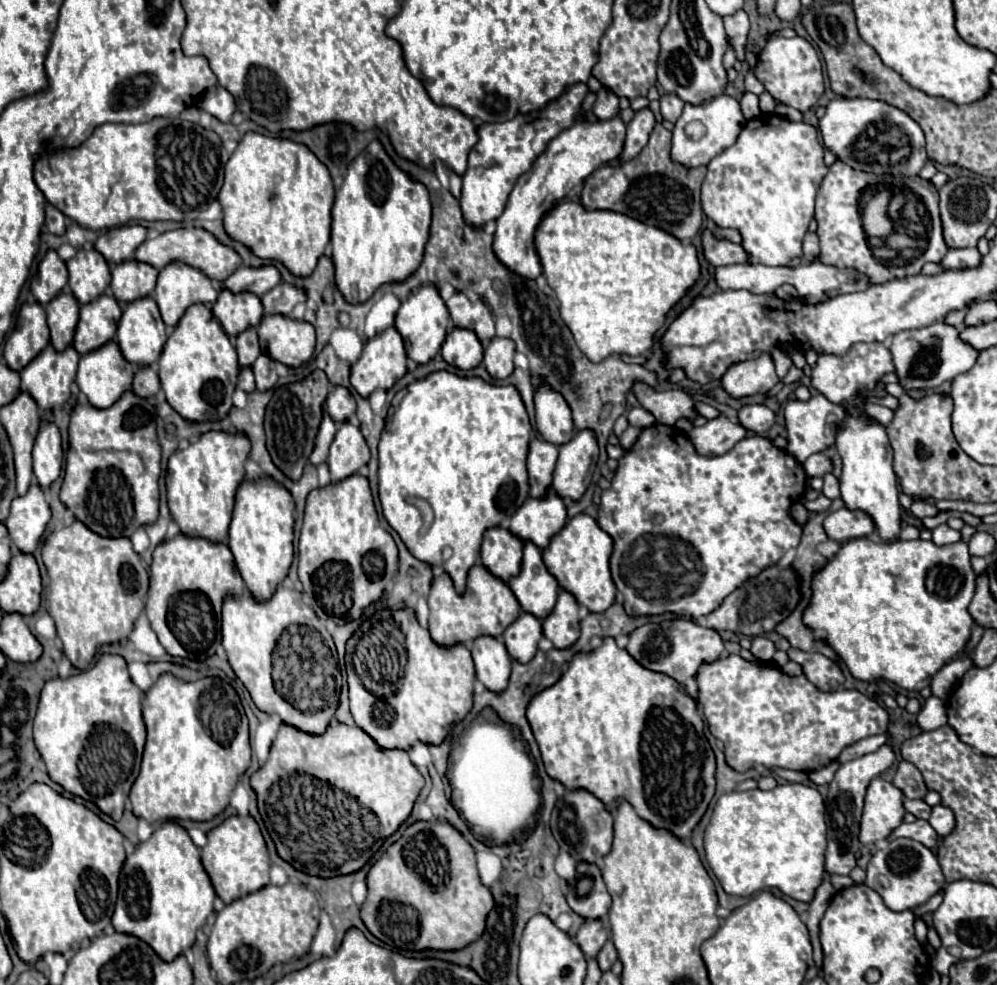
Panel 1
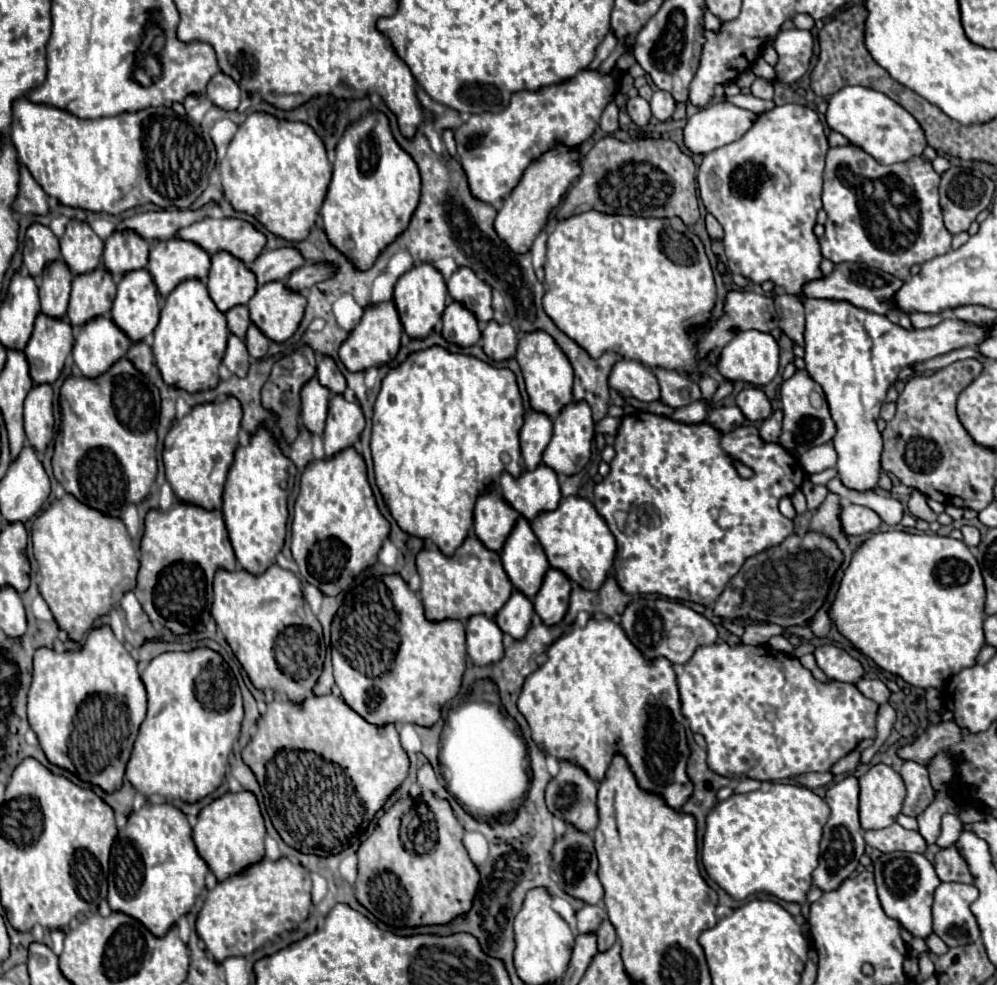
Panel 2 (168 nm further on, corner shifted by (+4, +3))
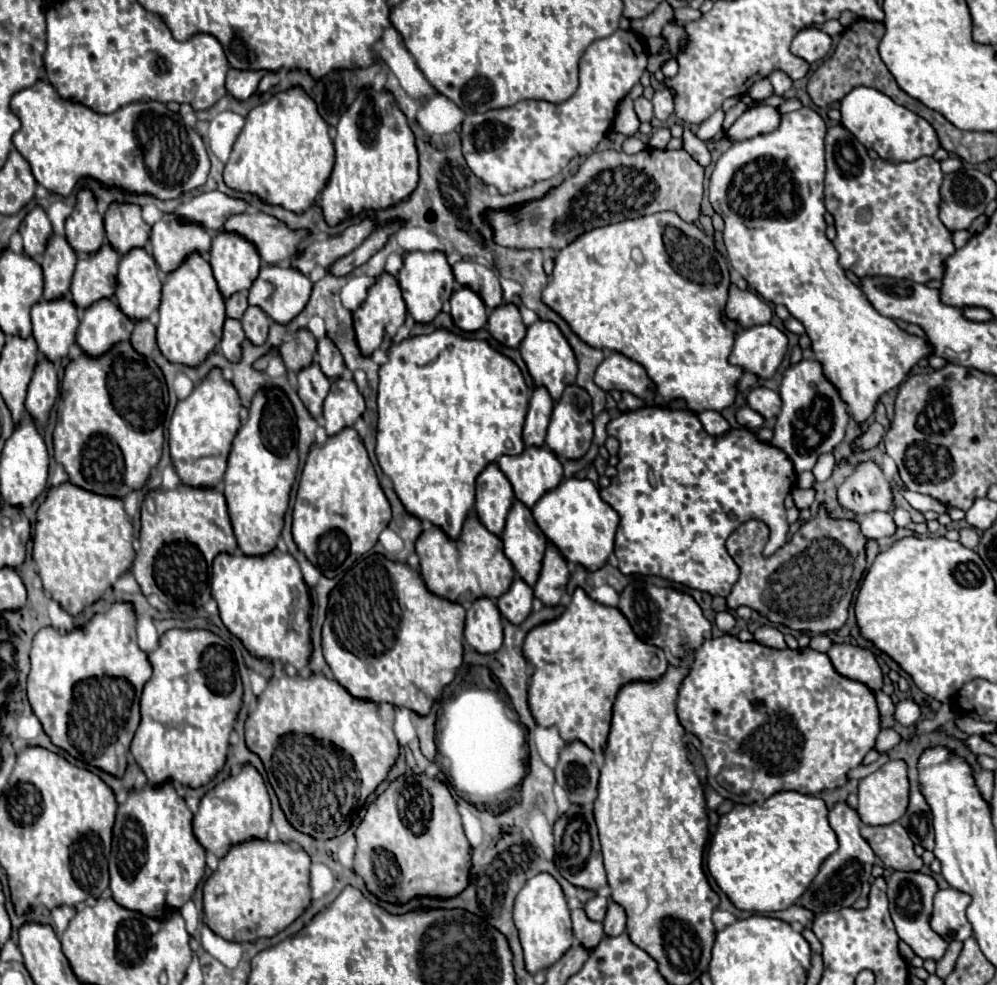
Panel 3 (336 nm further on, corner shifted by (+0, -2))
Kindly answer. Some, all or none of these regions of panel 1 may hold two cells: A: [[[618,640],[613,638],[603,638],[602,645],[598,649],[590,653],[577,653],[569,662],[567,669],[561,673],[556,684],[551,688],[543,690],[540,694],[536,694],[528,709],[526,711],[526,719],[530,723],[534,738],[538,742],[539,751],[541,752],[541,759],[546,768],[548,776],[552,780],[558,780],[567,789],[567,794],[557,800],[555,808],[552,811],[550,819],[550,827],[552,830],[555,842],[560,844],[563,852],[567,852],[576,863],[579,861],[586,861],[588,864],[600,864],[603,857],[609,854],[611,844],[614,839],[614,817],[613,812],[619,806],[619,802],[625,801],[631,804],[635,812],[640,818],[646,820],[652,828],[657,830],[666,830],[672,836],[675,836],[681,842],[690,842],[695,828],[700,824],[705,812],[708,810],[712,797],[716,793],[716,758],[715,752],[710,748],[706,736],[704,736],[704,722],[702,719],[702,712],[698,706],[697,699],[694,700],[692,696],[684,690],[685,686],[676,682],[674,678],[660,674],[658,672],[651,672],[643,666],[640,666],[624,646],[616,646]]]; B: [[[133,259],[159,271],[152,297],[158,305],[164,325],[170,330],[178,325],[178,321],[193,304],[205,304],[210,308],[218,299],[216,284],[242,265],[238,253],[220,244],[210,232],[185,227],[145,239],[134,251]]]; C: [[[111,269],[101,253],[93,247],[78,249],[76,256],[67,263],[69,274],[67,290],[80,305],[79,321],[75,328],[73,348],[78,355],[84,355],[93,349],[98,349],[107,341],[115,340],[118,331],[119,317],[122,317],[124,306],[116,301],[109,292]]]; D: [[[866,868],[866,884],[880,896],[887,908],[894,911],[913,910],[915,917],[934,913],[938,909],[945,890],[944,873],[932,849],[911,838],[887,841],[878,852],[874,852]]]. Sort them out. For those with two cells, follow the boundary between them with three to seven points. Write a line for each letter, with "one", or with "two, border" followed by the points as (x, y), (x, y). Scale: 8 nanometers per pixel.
A: two, border (567, 791), (586, 789), (612, 812)
B: two, border (159, 271), (168, 263), (174, 260), (181, 260), (197, 268), (216, 283)
C: two, border (107, 293), (103, 292), (88, 303), (80, 305)
D: two, border (944, 887), (940, 887), (925, 902), (912, 909)

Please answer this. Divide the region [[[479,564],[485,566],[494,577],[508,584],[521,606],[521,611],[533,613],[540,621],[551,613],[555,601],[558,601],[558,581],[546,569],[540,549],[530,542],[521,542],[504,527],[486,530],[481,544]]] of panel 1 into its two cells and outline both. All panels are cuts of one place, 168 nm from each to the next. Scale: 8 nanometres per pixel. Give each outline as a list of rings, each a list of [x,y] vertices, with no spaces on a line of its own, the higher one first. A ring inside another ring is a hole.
[[[504,527],[490,528],[483,535],[479,564],[507,583],[521,570],[525,543]]]
[[[530,542],[525,543],[523,548],[518,576],[510,578],[507,584],[521,611],[533,613],[540,621],[551,613],[555,601],[558,601],[558,581],[546,569],[540,549]]]

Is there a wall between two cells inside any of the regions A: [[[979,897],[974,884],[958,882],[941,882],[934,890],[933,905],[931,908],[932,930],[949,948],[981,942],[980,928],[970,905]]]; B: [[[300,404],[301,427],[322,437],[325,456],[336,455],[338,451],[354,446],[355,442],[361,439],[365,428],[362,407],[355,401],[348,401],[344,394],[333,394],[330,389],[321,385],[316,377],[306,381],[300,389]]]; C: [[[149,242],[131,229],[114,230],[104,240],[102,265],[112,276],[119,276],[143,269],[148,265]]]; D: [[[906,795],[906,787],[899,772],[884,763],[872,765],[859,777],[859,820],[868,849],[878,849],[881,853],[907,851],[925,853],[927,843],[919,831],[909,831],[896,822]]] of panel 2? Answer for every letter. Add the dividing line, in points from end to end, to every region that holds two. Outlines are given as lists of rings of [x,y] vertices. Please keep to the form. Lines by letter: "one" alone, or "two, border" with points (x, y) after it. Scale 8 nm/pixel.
A: one
B: two, border (332, 393), (329, 397), (321, 436)
C: one
D: two, border (895, 822), (882, 828), (863, 830)

